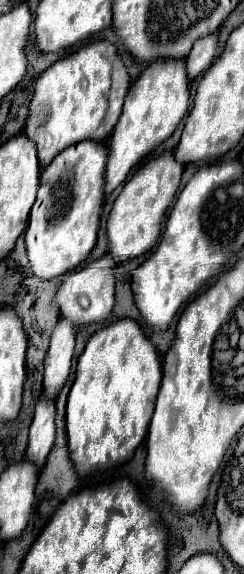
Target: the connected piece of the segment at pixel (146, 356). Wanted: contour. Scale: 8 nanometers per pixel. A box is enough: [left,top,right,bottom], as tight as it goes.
[67,319,161,477]

